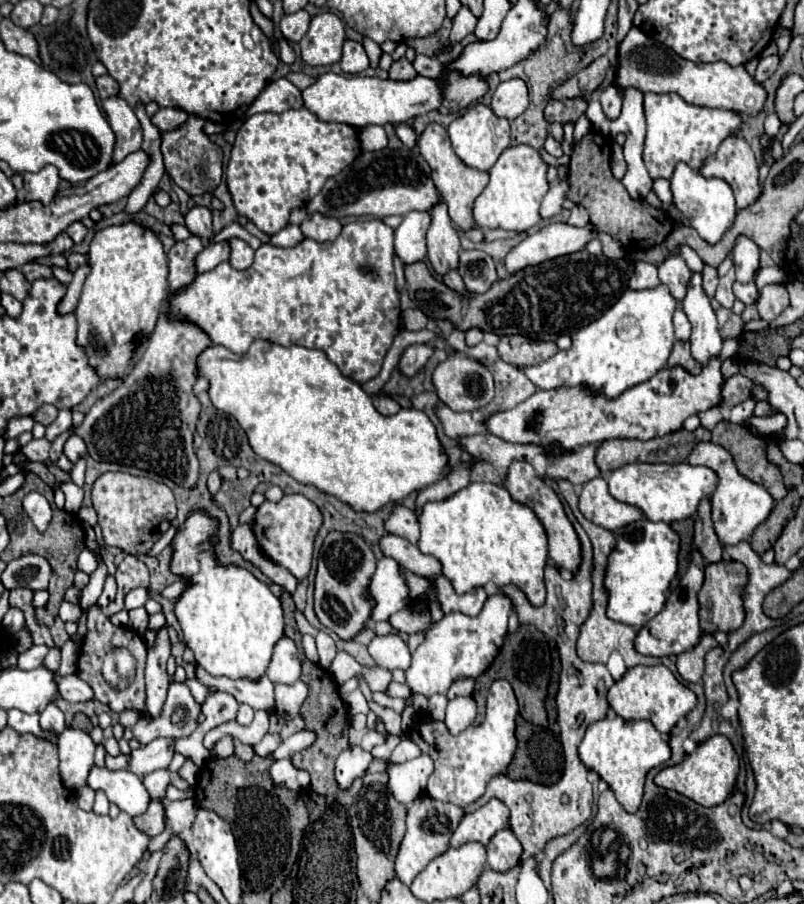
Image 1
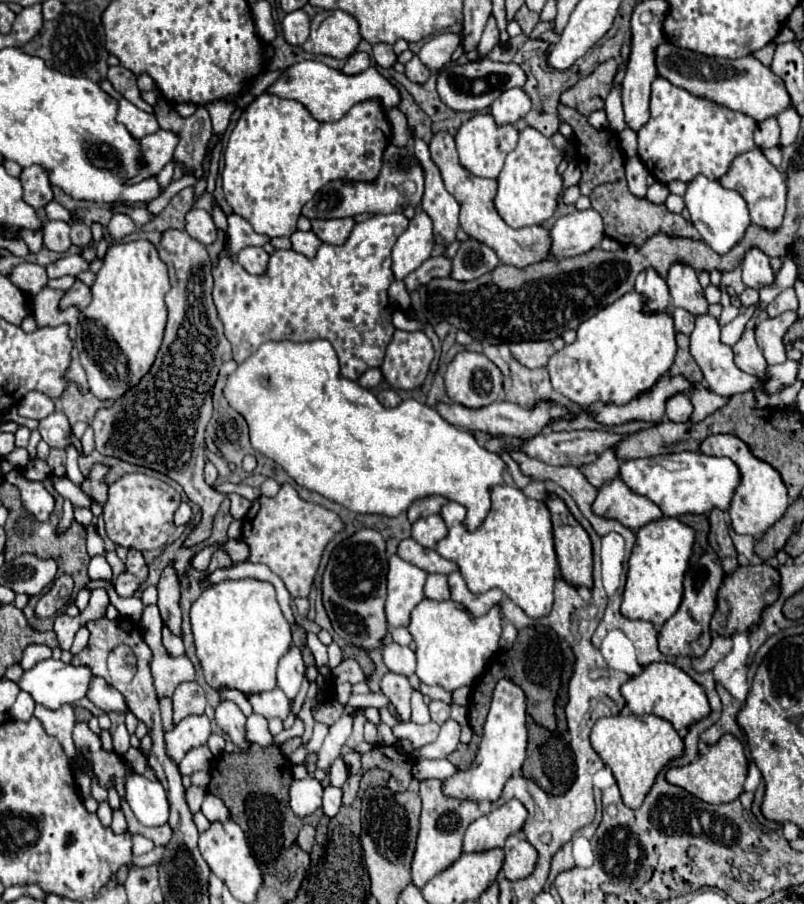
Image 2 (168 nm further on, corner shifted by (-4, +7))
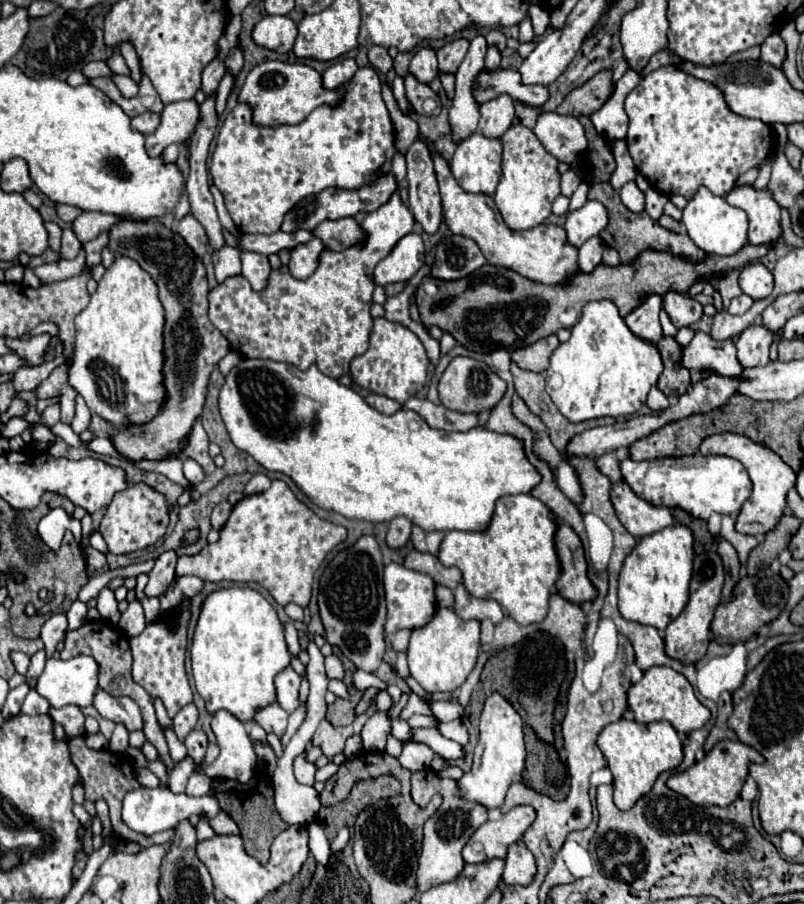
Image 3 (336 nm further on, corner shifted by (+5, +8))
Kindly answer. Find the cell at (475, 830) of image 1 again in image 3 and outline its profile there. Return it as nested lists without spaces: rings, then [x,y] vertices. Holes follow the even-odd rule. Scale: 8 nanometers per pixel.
[[[517,805],[497,821],[487,821],[463,847],[465,863],[483,863],[493,857],[505,857],[511,843],[519,841],[525,829],[533,823],[535,811],[529,805]]]

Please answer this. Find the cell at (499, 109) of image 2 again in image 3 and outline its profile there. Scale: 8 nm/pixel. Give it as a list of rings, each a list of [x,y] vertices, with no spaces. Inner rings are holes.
[[[499,95],[481,105],[479,131],[485,137],[501,137],[515,119],[515,103],[509,95]]]

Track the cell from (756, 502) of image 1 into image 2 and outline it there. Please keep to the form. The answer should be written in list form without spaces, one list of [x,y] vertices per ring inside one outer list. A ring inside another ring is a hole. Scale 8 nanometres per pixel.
[[[714,434],[708,436],[702,446],[700,446],[702,454],[708,456],[726,456],[730,460],[736,462],[736,466],[740,468],[742,474],[742,482],[736,488],[736,494],[732,498],[732,506],[730,506],[730,518],[732,518],[732,528],[738,534],[750,534],[750,536],[762,536],[774,522],[778,522],[786,508],[788,508],[788,488],[782,480],[782,476],[764,460],[756,458],[750,448],[734,434]]]

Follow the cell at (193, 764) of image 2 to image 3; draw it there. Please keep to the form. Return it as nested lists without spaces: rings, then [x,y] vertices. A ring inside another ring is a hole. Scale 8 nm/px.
[[[189,755],[185,759],[181,759],[175,765],[175,769],[169,773],[169,789],[173,793],[183,793],[185,791],[185,785],[187,785],[187,779],[195,771],[195,767],[197,765],[195,765],[195,761]]]

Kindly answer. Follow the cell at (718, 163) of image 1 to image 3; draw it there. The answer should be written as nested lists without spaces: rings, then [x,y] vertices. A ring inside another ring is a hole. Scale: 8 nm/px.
[[[733,185],[725,201],[743,209],[749,217],[749,243],[777,245],[781,239],[781,207],[769,189],[755,189],[753,185]]]

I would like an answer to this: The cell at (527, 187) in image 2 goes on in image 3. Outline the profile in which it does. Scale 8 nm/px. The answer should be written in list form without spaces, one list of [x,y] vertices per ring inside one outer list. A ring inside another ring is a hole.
[[[511,125],[501,137],[503,143],[503,173],[495,191],[497,209],[509,229],[525,231],[541,225],[551,215],[551,203],[561,193],[557,159],[549,155],[529,127]]]

